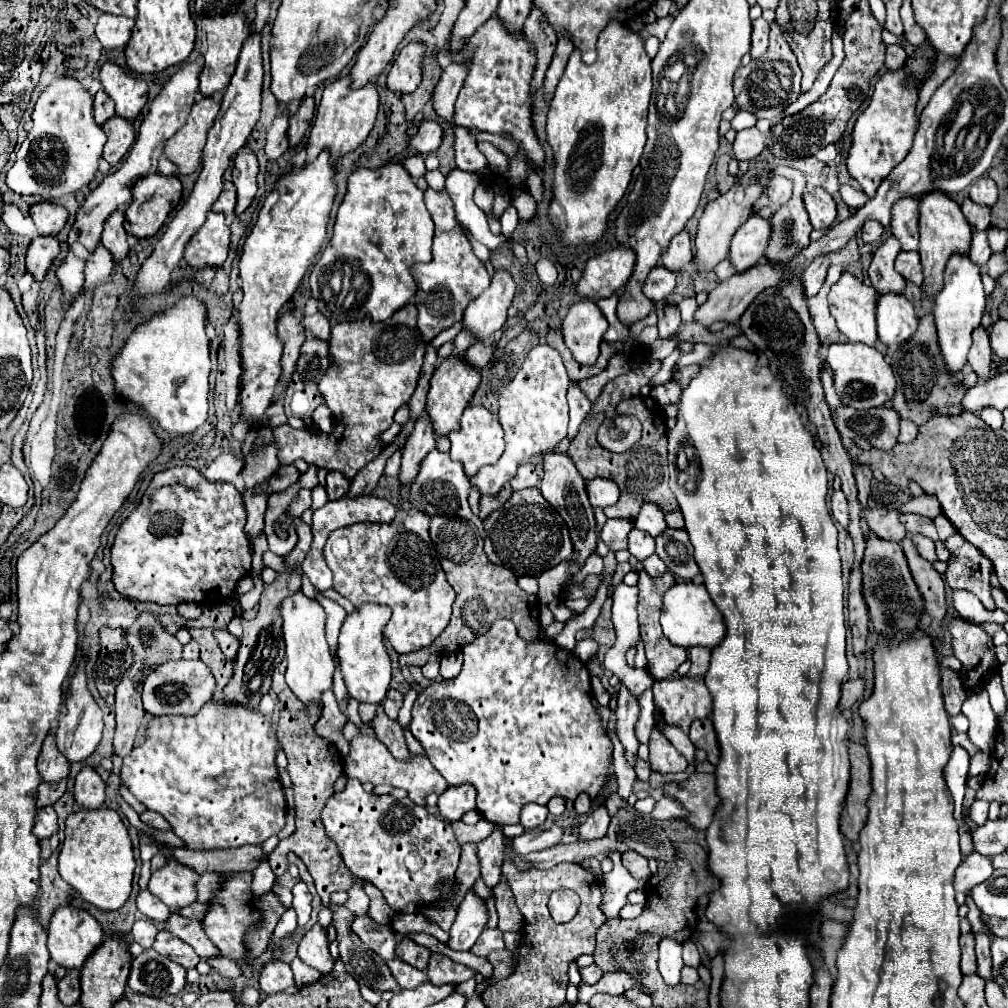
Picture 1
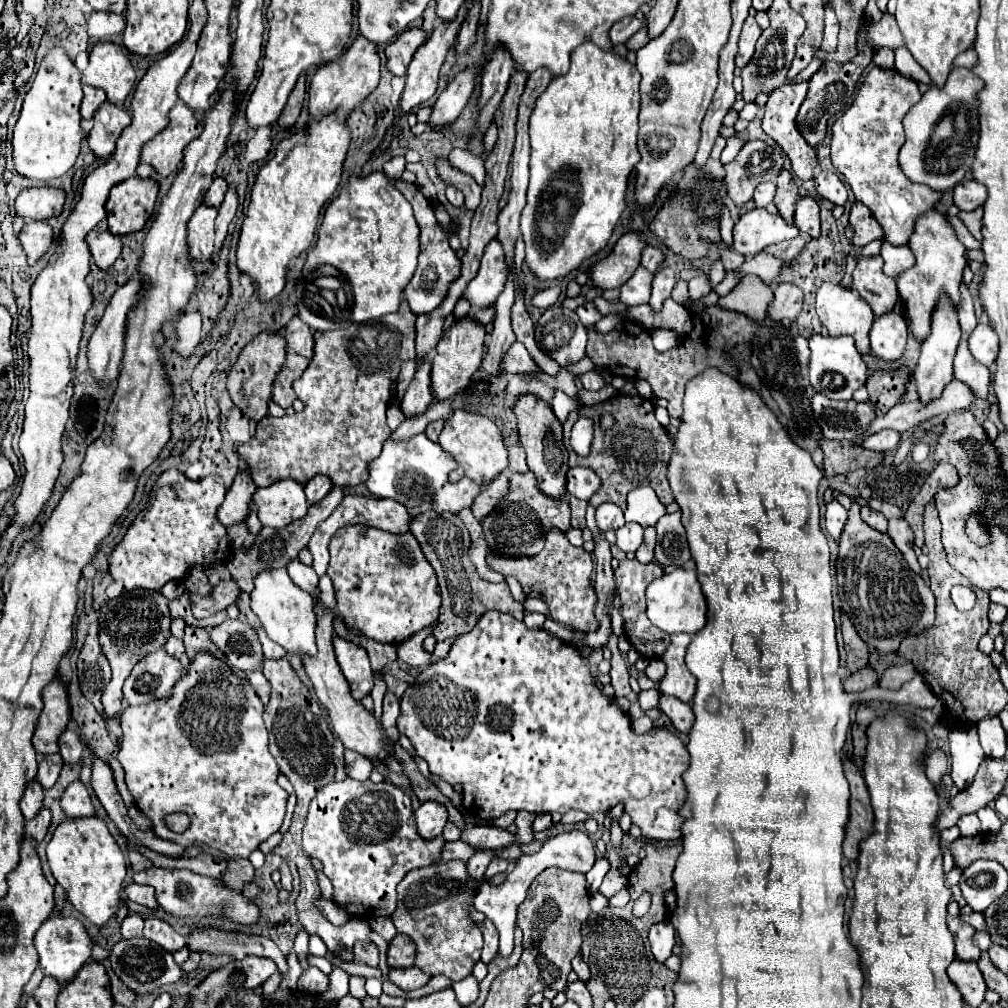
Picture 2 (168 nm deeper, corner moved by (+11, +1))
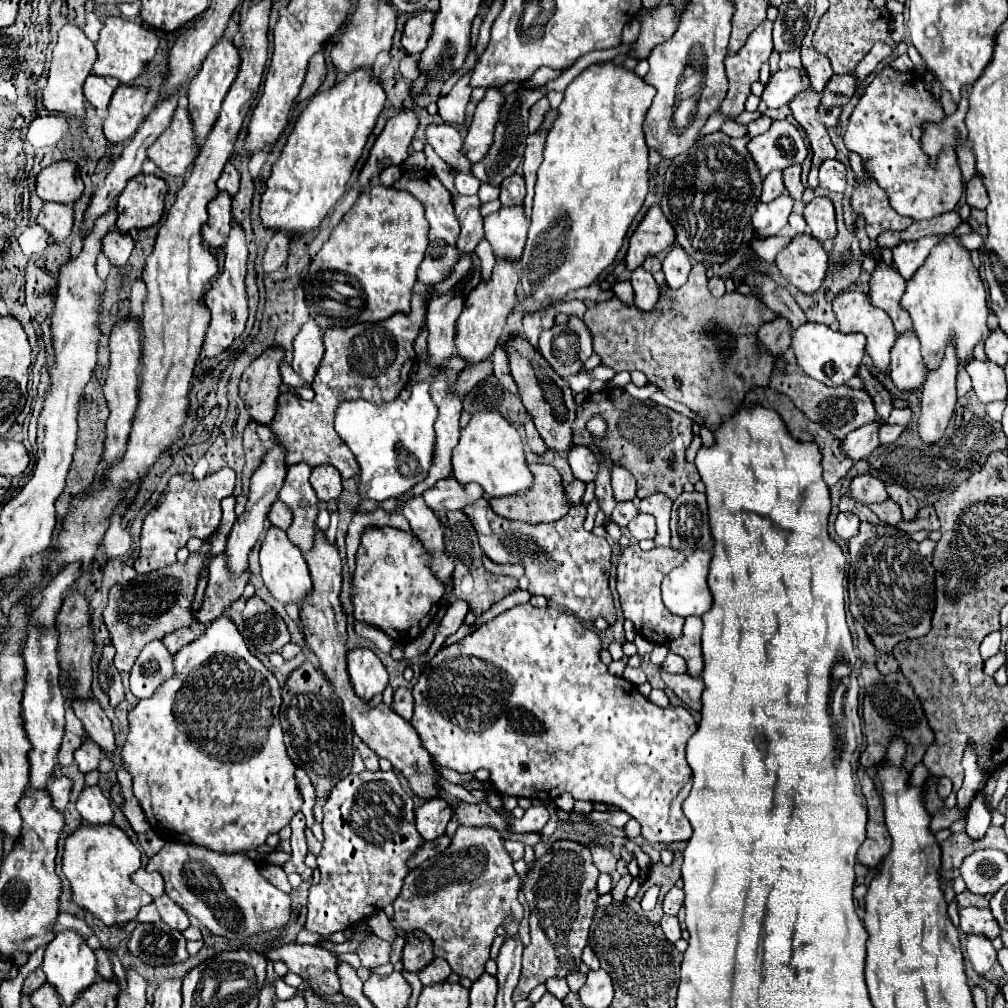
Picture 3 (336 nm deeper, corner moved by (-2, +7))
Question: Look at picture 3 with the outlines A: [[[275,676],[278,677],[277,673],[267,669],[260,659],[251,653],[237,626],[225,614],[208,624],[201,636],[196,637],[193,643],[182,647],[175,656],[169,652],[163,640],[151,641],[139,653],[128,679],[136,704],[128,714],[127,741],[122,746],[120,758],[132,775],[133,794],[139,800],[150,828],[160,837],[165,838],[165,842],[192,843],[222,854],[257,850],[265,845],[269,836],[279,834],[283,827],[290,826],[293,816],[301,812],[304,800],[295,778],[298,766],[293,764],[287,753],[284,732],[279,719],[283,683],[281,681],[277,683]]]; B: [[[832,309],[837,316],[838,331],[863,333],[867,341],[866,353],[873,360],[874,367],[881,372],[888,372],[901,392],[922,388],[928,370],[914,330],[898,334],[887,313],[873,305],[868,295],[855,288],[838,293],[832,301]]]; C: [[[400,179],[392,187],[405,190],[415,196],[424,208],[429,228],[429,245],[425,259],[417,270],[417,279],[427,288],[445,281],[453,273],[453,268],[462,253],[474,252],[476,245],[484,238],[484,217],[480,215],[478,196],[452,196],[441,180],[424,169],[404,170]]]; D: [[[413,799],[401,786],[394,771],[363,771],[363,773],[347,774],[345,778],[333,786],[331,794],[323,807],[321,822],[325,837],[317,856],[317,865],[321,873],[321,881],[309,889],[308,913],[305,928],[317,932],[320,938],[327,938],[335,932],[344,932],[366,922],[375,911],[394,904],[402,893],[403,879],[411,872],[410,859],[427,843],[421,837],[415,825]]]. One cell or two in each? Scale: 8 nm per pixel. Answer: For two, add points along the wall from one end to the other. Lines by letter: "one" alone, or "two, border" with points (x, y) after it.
A: two, border (174, 656), (174, 674), (151, 696), (140, 698), (136, 701)
B: two, border (897, 333), (889, 351), (888, 371)
C: two, border (452, 196), (452, 207), (460, 229), (457, 247), (462, 252)
D: one

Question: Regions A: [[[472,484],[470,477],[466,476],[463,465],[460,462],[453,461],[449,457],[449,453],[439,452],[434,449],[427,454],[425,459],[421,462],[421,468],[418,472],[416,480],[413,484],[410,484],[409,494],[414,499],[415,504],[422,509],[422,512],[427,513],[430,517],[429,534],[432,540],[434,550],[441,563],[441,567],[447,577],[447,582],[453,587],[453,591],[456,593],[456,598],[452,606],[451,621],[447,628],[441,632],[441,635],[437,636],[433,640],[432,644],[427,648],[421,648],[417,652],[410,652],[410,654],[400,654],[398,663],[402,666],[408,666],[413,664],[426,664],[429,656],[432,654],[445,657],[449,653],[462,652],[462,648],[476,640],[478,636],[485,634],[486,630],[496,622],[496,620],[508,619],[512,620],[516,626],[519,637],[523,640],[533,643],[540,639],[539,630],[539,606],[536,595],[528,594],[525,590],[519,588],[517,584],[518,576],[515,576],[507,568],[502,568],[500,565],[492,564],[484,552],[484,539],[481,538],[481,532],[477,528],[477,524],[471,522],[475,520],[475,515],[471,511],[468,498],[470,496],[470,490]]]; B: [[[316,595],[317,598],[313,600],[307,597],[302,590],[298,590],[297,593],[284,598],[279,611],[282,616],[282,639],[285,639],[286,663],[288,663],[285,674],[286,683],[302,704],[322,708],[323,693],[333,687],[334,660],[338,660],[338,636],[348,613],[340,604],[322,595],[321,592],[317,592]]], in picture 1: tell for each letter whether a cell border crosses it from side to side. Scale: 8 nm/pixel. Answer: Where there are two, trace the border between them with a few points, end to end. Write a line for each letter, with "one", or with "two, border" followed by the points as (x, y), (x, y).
A: two, border (430, 518), (434, 515), (444, 515), (459, 516), (470, 520)
B: two, border (317, 599), (325, 615), (325, 640), (329, 653), (334, 659)

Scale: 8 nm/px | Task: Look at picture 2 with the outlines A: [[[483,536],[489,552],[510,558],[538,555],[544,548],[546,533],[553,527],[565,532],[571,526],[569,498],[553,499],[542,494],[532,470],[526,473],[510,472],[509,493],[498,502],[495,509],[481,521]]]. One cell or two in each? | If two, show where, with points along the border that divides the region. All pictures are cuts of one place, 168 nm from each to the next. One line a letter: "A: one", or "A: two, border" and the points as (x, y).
A: one

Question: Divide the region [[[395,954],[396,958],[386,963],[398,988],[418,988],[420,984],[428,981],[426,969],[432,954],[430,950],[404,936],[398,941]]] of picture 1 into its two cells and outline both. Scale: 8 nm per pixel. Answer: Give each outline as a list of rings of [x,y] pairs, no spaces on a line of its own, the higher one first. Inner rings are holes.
[[[404,936],[398,941],[395,954],[396,958],[410,964],[413,968],[426,971],[432,953],[425,946],[416,944],[411,938]]]
[[[399,958],[386,961],[386,963],[400,989],[418,988],[420,984],[428,981],[427,971],[417,970]]]

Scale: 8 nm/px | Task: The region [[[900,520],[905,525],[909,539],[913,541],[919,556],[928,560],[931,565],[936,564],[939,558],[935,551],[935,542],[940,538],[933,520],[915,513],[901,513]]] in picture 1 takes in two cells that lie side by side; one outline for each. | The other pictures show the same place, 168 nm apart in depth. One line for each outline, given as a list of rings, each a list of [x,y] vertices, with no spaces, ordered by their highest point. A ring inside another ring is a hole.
[[[901,513],[900,520],[905,525],[908,533],[923,534],[923,536],[927,536],[927,538],[933,540],[933,543],[940,540],[935,523],[931,518],[926,518],[915,513]]]
[[[908,533],[909,539],[913,541],[913,545],[915,546],[917,553],[921,558],[928,560],[931,565],[934,565],[939,561],[936,554],[936,546],[933,543],[933,540],[927,538],[927,536],[923,536],[923,534],[919,533]]]

